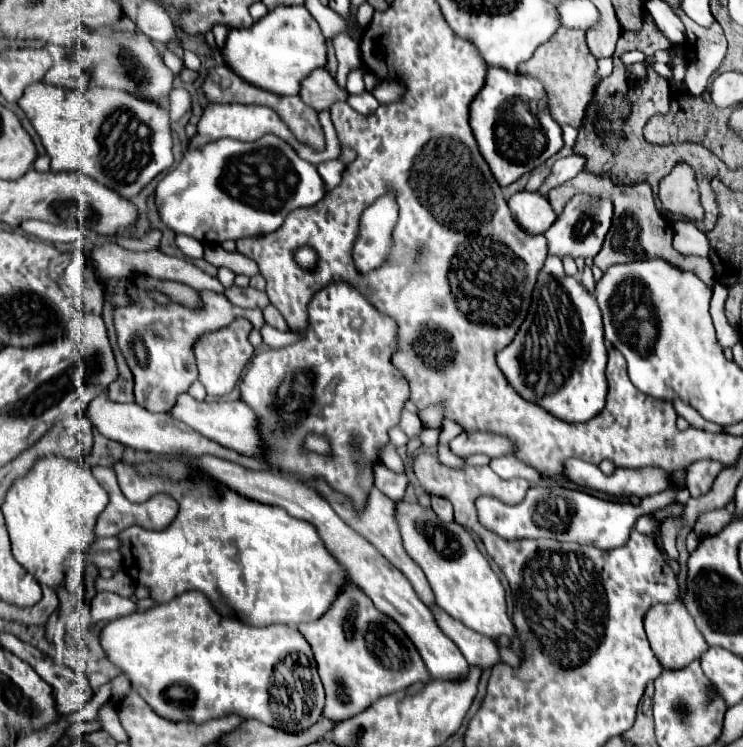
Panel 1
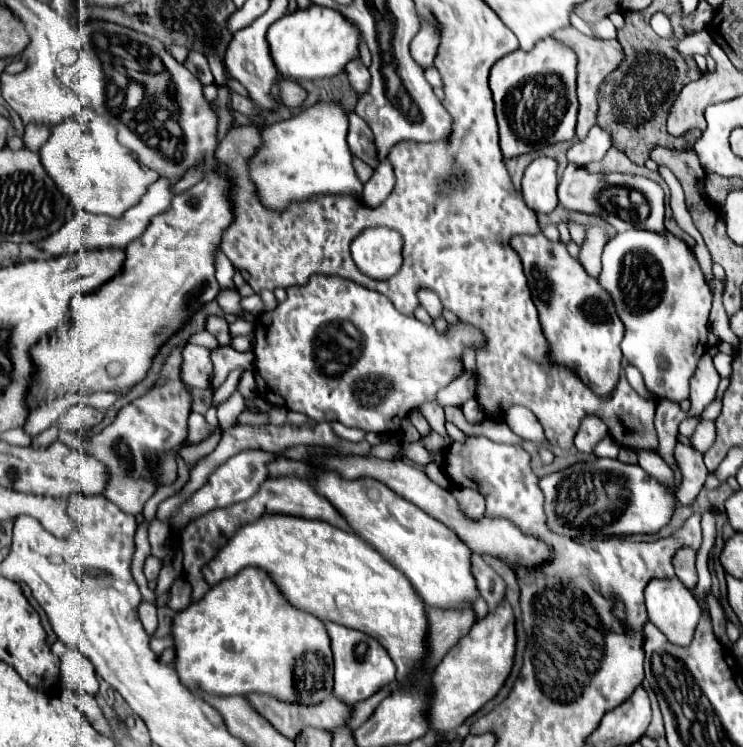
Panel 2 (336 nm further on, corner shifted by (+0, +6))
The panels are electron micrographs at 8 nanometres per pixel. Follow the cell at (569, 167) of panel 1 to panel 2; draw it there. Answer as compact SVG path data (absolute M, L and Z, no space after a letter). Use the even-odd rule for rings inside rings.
M593 126L591 132L587 134L587 138L575 142L569 148L567 158L569 158L569 162L573 162L577 166L585 166L589 162L601 160L609 148L611 148L611 136L603 128Z

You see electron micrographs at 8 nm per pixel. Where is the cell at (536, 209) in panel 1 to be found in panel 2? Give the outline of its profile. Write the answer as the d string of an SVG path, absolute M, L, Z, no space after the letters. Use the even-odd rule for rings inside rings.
M553 158L533 160L523 176L523 198L533 212L553 212L557 200L557 162Z

